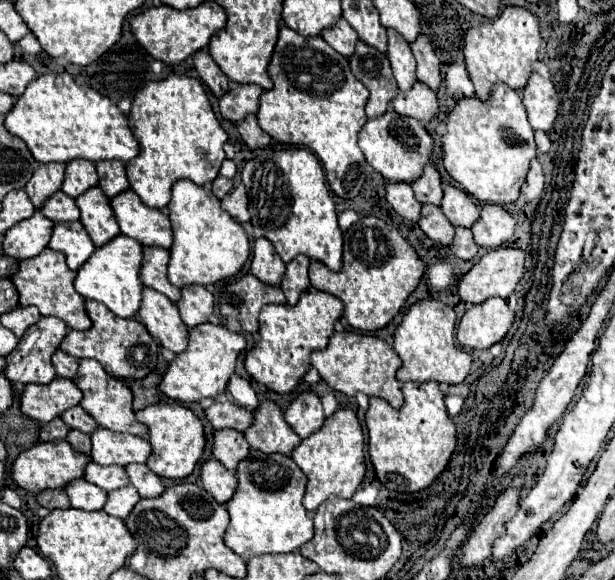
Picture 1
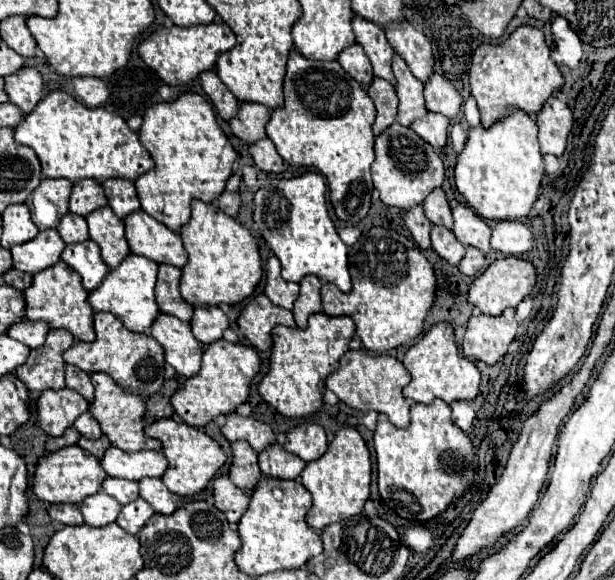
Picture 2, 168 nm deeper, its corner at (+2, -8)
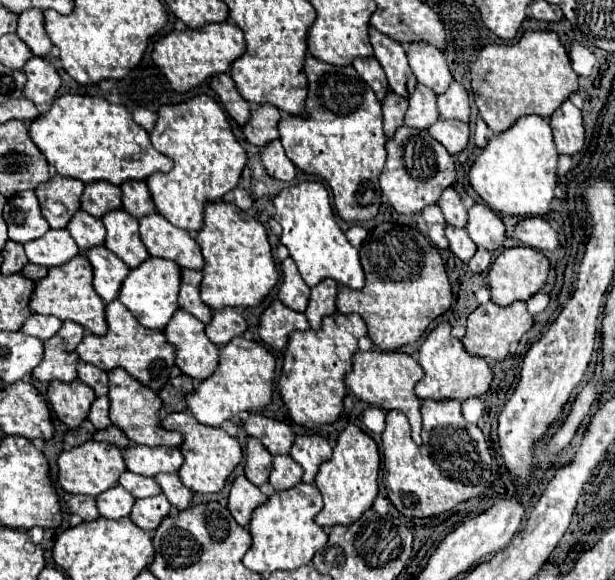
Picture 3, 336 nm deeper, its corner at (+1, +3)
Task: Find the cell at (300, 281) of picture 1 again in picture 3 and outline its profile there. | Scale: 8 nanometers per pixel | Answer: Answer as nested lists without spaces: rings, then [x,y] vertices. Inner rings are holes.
[[[323,279],[315,287],[311,287],[311,297],[309,305],[305,309],[305,317],[311,325],[311,329],[321,327],[321,319],[325,315],[335,313],[335,295],[337,295],[337,283],[331,279]]]

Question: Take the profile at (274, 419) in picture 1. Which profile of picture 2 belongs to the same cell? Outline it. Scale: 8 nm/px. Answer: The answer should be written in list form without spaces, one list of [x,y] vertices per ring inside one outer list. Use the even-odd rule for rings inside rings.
[[[274,444],[272,448],[266,448],[258,454],[258,464],[262,474],[278,480],[296,480],[306,466],[298,456],[288,454],[280,444]]]

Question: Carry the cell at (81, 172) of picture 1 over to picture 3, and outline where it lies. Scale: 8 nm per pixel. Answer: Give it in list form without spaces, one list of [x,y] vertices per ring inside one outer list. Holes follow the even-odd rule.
[[[95,181],[91,185],[85,185],[81,195],[81,209],[87,211],[93,217],[101,217],[101,213],[107,213],[107,209],[119,209],[121,207],[121,189],[117,185],[111,185],[107,181]]]

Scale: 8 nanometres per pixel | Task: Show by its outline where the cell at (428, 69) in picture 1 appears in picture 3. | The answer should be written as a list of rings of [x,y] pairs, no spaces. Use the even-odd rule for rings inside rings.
[[[451,81],[447,93],[437,95],[437,109],[439,115],[443,119],[461,119],[461,121],[469,121],[469,95],[467,89],[457,83]]]

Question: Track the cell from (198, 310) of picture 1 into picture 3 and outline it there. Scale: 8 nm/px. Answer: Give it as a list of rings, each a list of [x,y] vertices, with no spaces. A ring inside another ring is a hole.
[[[225,307],[213,311],[211,321],[205,327],[205,333],[215,345],[225,345],[233,337],[239,337],[245,329],[247,329],[245,319],[233,307]]]

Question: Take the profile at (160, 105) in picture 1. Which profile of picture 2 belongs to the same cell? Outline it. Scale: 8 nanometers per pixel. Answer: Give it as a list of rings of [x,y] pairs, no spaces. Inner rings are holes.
[[[182,94],[174,102],[152,104],[144,114],[140,142],[156,162],[154,170],[134,182],[142,210],[174,232],[188,224],[192,200],[214,202],[232,176],[236,152],[218,126],[212,104],[200,94]]]

